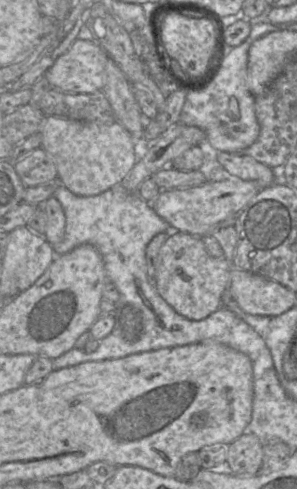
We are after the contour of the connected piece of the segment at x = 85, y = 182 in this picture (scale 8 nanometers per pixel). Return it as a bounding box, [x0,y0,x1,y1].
[39,115,136,196]

